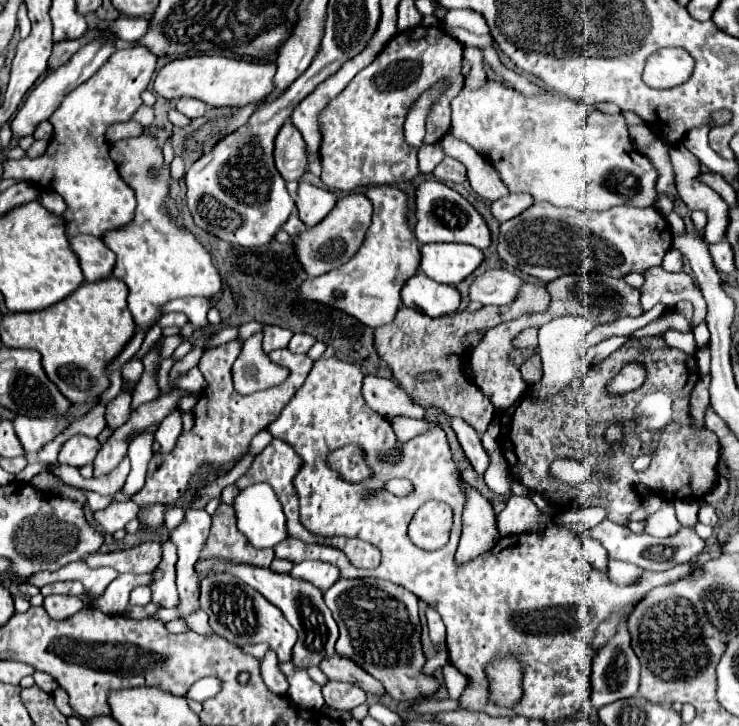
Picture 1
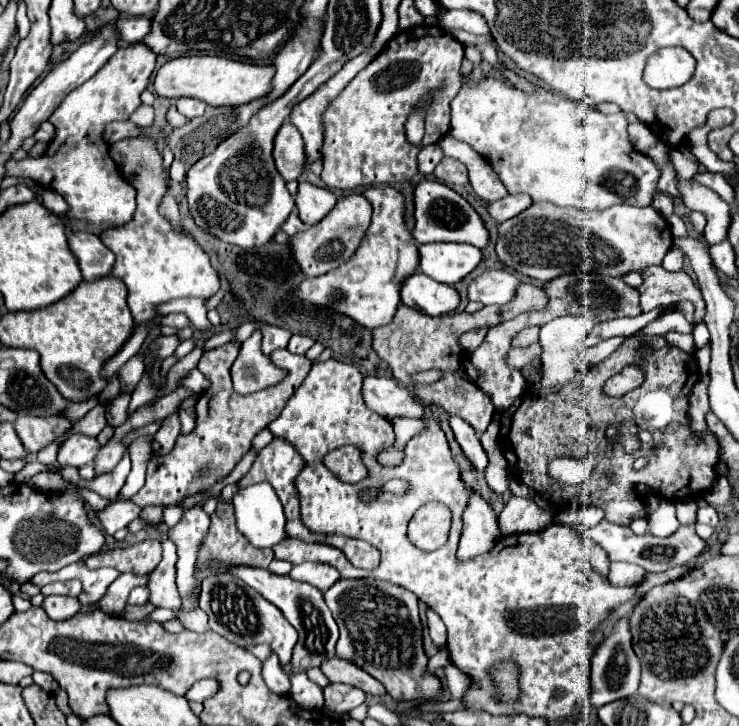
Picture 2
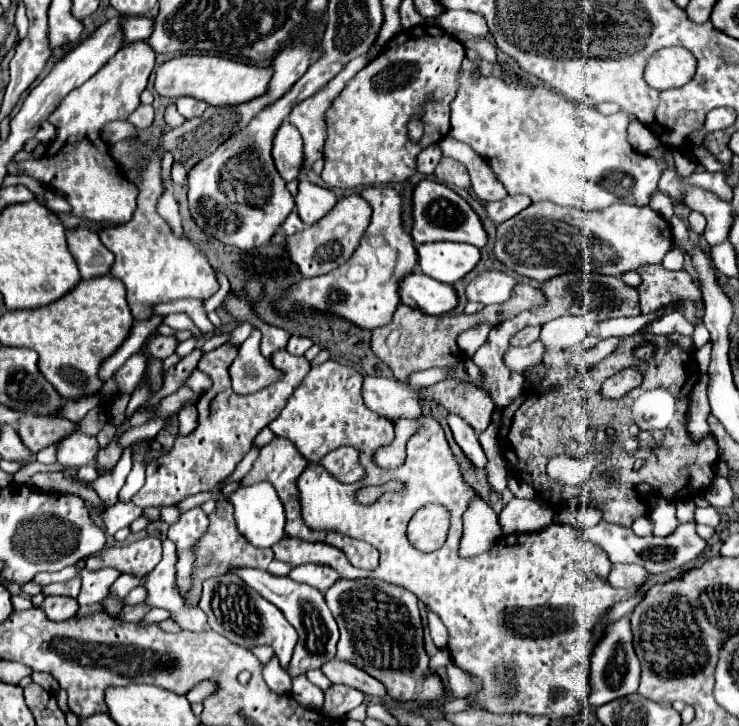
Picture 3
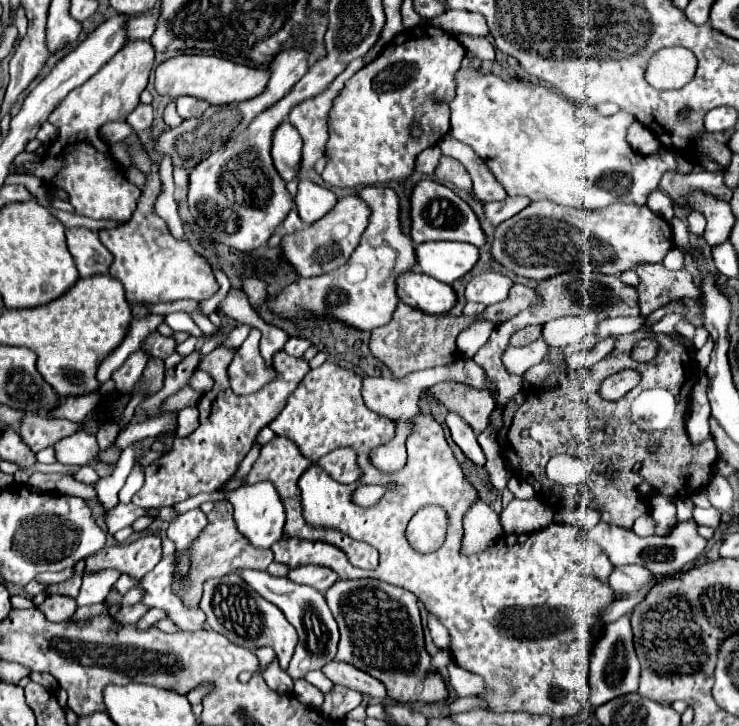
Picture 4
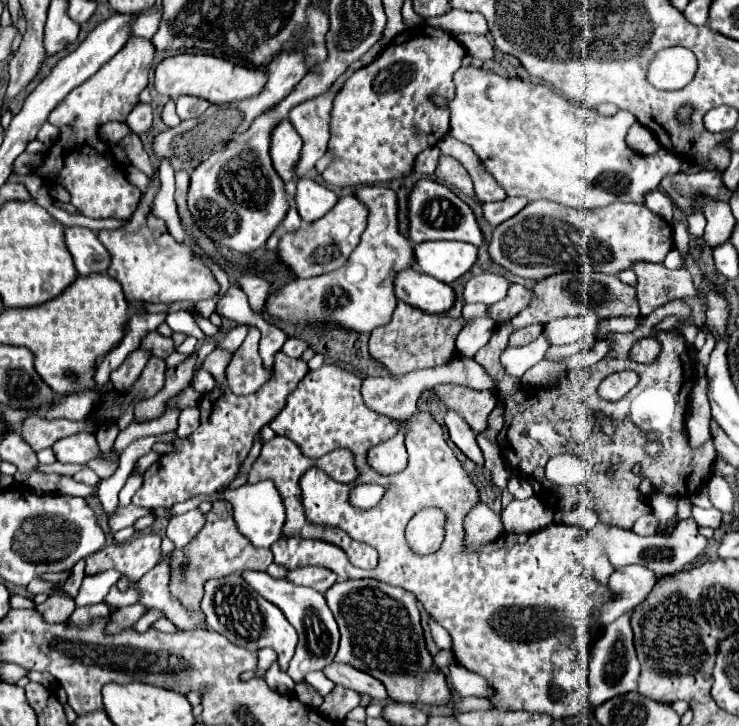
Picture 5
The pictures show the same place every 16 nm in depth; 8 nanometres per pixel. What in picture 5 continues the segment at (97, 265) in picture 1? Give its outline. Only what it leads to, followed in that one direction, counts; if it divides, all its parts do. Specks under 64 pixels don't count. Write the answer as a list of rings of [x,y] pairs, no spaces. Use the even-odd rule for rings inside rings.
[[[66,228],[66,246],[74,258],[80,276],[106,274],[110,266],[110,254],[104,250],[98,236],[88,228]]]

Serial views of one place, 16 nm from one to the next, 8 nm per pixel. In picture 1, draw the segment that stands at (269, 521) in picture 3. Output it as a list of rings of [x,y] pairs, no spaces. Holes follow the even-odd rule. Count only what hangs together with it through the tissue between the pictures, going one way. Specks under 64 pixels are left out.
[[[254,484],[236,496],[238,528],[254,548],[274,548],[288,538],[286,518],[268,484]]]

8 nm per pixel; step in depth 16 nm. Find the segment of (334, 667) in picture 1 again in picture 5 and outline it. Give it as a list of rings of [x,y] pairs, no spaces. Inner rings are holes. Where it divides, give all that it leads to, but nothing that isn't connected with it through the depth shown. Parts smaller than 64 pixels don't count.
[[[330,662],[322,672],[324,672],[334,684],[352,688],[352,690],[356,690],[356,692],[360,692],[360,694],[378,698],[378,700],[382,700],[382,702],[388,698],[386,688],[384,688],[384,684],[382,684],[380,680],[372,678],[370,674],[366,674],[366,672],[362,672],[362,670],[352,668],[350,664]]]

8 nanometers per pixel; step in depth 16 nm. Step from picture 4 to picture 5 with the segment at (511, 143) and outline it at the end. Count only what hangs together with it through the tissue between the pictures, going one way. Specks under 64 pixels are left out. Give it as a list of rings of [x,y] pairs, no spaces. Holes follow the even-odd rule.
[[[460,68],[454,76],[456,98],[448,102],[452,112],[450,136],[472,146],[488,172],[506,190],[508,196],[526,196],[528,200],[552,200],[562,206],[594,210],[612,202],[644,204],[648,192],[656,190],[664,172],[680,168],[676,156],[660,150],[658,156],[640,156],[626,144],[626,132],[636,122],[630,112],[620,110],[614,116],[600,116],[596,110],[580,106],[556,94],[548,86],[532,84],[520,78],[502,78],[482,68]]]

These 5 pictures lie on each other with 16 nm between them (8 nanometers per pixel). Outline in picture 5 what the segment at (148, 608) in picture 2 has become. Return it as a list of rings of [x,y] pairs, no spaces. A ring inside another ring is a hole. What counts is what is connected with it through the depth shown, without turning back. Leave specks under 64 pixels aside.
[[[134,604],[134,606],[120,608],[116,614],[112,614],[112,622],[108,626],[108,632],[114,632],[116,634],[116,632],[120,632],[120,630],[132,626],[132,624],[136,624],[138,618],[142,614],[146,614],[146,612],[148,612],[148,608],[144,608],[142,604]]]

